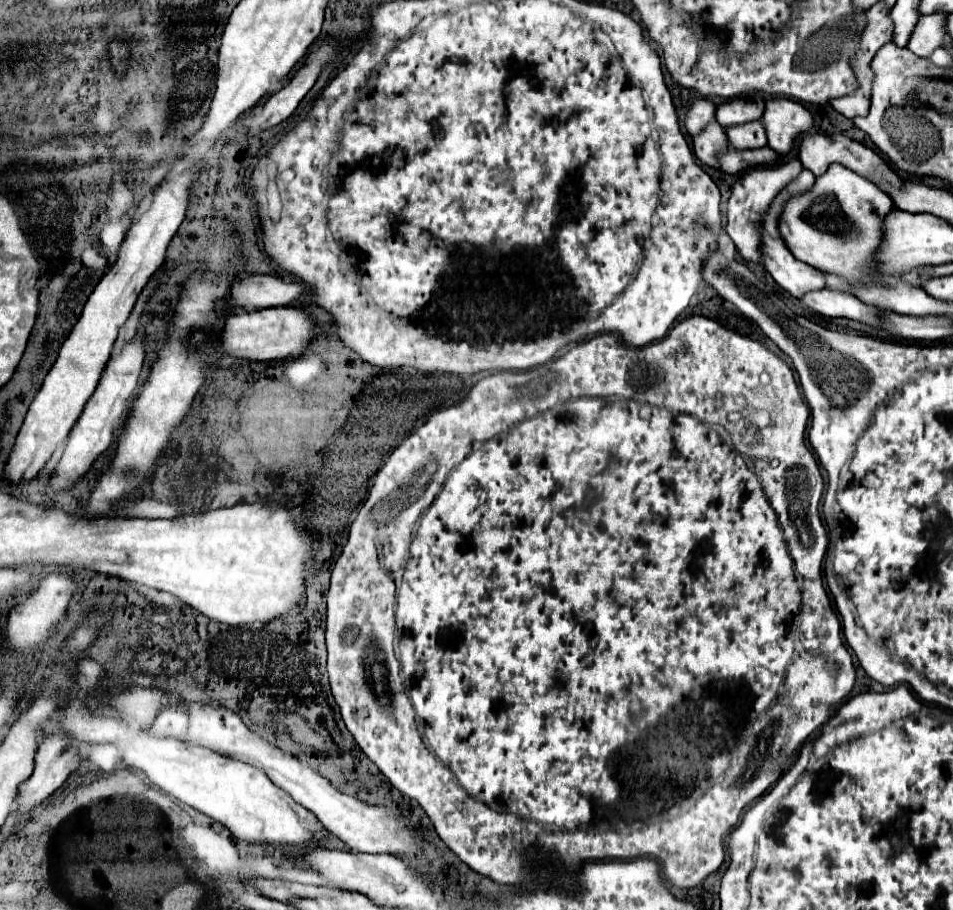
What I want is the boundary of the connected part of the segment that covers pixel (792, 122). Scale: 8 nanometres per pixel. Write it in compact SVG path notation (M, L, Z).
M770 97L766 99L762 123L768 135L768 147L782 155L792 149L800 135L810 131L812 115L798 101L786 97Z

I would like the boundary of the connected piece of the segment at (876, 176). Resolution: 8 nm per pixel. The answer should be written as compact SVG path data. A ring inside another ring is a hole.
M806 133L806 135L802 137L800 145L798 145L798 159L800 159L802 165L804 165L806 169L810 169L816 177L822 175L822 173L828 169L830 163L840 163L840 165L852 169L854 173L858 173L858 175L862 175L862 177L874 181L874 183L880 183L880 181L888 181L888 183L892 183L892 185L898 185L898 183L900 183L900 177L888 167L888 163L886 163L880 155L876 155L872 149L864 147L862 143L850 139L850 137L842 135L842 133L834 133L834 137L820 135L820 133L814 133L814 135L812 135L812 133Z

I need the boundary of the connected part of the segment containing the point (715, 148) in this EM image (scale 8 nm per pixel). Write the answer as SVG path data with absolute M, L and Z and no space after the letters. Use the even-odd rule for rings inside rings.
M710 121L698 135L692 135L692 147L694 147L696 157L702 163L706 163L710 167L716 167L714 159L712 159L714 153L720 153L722 147L728 147L724 127L718 125L716 121Z

